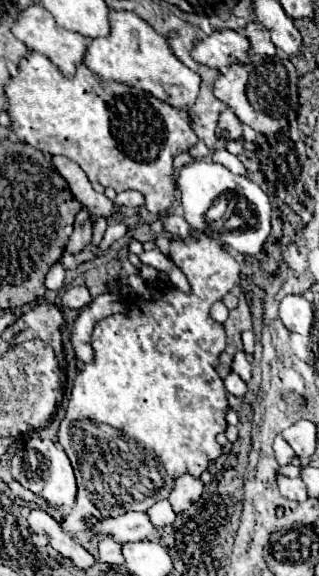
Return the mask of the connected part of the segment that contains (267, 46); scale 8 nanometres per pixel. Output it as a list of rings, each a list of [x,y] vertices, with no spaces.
[[[256,21],[248,23],[246,25],[246,35],[248,35],[250,43],[252,43],[250,51],[254,55],[268,55],[268,57],[276,55],[276,45],[272,43],[266,27],[260,27],[260,23],[256,23]]]

